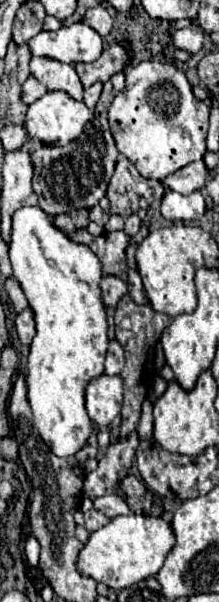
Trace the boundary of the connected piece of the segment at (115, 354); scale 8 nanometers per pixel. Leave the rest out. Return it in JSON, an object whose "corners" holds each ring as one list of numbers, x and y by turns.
{"corners":[[112,340,110,346,108,346,104,374,106,376,118,376,122,372,122,368,124,368,124,350,116,340]]}

